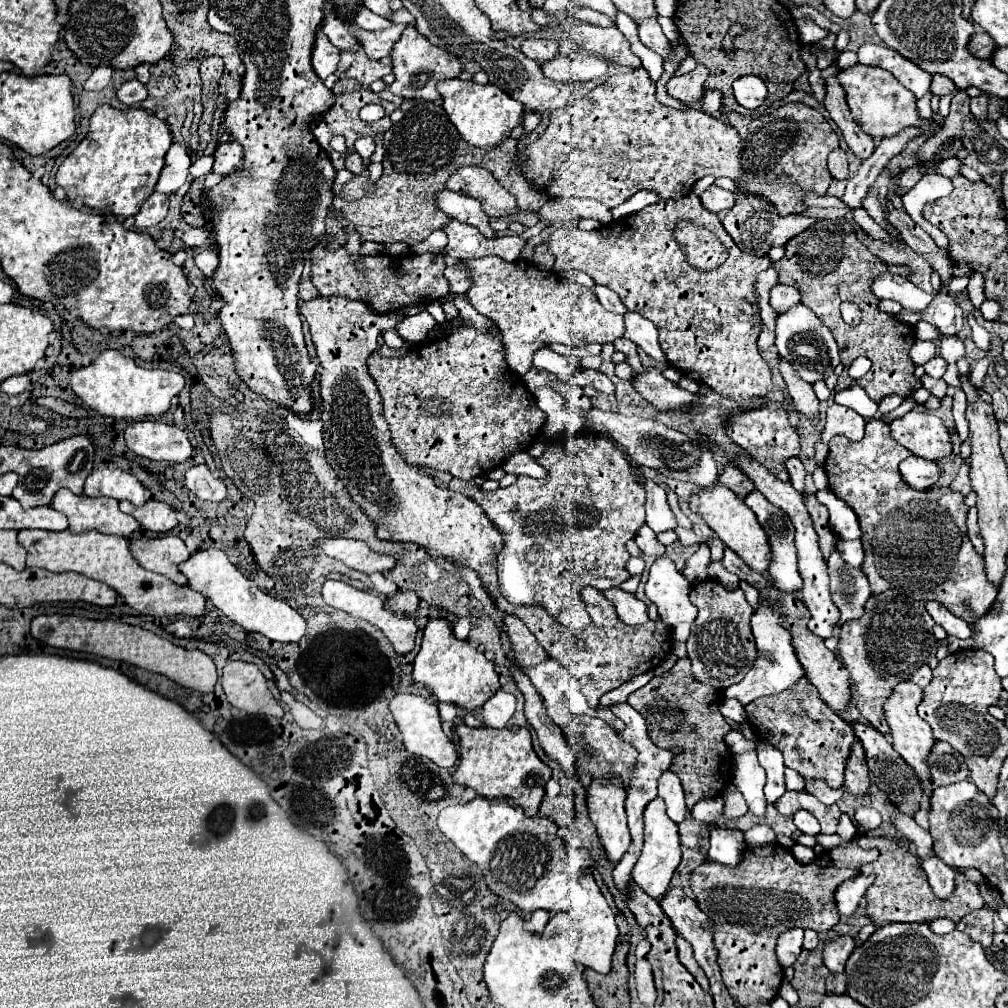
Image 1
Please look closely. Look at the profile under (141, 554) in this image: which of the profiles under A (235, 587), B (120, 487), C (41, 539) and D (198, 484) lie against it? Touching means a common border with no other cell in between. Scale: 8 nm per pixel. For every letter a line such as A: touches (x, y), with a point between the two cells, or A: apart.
A: touches (181, 571)
B: apart
C: touches (152, 571)
D: apart

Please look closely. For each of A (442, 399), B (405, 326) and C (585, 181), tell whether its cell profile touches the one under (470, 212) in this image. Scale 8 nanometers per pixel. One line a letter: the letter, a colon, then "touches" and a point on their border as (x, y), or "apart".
A: apart
B: apart
C: apart

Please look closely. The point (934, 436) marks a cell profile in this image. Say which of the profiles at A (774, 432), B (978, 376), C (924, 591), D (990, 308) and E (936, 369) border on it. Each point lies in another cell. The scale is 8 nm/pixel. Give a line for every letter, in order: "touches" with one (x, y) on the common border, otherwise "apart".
A: apart
B: apart
C: touches (898, 441)
D: apart
E: apart

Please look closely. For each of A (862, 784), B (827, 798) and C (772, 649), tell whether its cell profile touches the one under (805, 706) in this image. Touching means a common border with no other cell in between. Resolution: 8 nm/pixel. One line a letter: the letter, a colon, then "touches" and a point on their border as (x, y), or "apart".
A: touches (847, 761)
B: touches (825, 782)
C: touches (775, 693)

